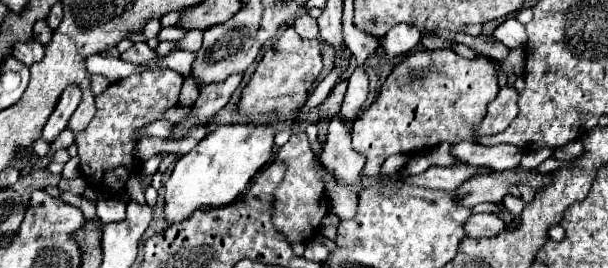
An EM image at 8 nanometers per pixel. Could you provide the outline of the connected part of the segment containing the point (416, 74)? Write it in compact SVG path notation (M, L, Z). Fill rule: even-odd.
M416 50L406 54L390 72L378 98L362 112L352 128L352 148L366 158L364 174L376 176L382 162L398 152L412 154L440 142L472 142L474 130L486 116L486 106L498 94L494 62L486 56L466 60L454 50Z

